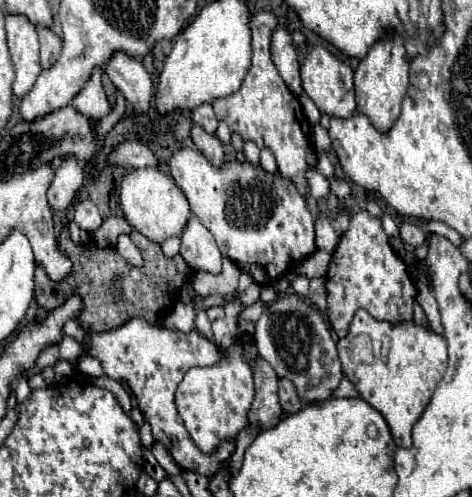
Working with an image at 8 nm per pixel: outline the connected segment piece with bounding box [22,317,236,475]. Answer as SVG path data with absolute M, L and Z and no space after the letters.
M134 317L126 321L126 325L112 329L110 333L88 333L84 341L64 337L62 341L48 345L38 355L32 369L24 371L22 377L30 379L32 375L40 373L44 367L54 367L58 361L78 361L84 357L94 357L100 361L104 375L114 379L126 379L136 401L138 409L144 413L144 421L152 427L154 441L162 443L166 451L172 455L176 465L182 471L194 471L200 475L214 475L220 471L220 467L234 455L236 441L226 439L222 441L214 453L200 451L194 441L190 441L190 435L186 433L182 417L178 417L178 409L174 405L174 393L182 381L182 377L194 367L194 365L218 365L222 361L222 351L204 335L200 335L196 329L188 333L180 333L162 325L152 325L142 317Z

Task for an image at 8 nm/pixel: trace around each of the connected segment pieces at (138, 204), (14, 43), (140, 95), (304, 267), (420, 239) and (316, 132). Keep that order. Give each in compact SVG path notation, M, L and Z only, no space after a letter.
M136 169L128 173L122 181L120 189L120 205L124 211L126 221L140 231L146 239L154 243L162 243L170 237L176 237L186 227L186 221L190 219L190 205L184 193L176 187L174 179L160 169Z
M12 15L6 17L6 37L16 71L12 93L16 99L22 99L34 87L34 81L40 73L38 35L34 25L26 17Z
M118 51L104 65L106 75L114 87L126 97L134 111L146 111L152 101L152 81L140 59L130 57L124 51Z
M316 251L312 253L308 259L304 259L298 267L298 275L304 275L306 279L316 279L316 277L324 277L328 263L330 263L330 253L328 251Z
M402 223L400 225L400 239L404 243L412 245L412 247L418 247L418 245L424 243L426 235L424 235L424 231L418 225L414 225L414 223Z
M320 125L312 127L312 145L324 153L330 151L330 137L328 137L326 129L322 129Z

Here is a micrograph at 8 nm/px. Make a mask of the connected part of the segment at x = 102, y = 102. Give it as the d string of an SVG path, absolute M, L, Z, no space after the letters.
M94 67L88 83L72 99L72 107L94 120L110 113L110 103L106 101L106 95L102 89L102 69L100 67Z

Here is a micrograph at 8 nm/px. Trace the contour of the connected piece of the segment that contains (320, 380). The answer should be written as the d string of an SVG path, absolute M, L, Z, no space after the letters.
M286 295L270 303L256 321L254 343L262 359L266 359L280 379L290 379L304 405L314 405L320 399L332 397L342 379L342 365L336 343L332 341L328 323L318 309L298 295Z

